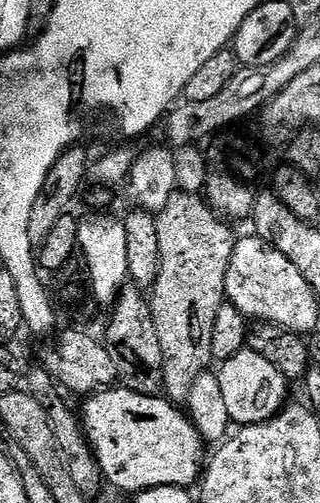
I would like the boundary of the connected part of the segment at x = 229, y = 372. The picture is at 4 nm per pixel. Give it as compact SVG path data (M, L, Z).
M245 347L233 358L222 362L219 369L216 377L232 424L239 427L256 425L275 417L286 406L289 399L289 379L257 352Z

